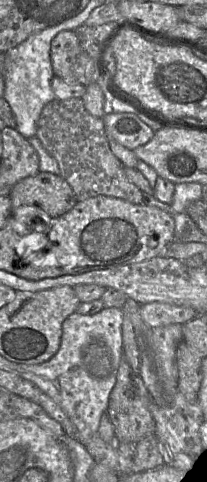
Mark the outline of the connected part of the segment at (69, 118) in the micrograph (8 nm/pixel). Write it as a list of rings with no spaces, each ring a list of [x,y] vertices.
[[[82,98],[55,99],[48,103],[37,122],[36,137],[57,161],[60,176],[71,186],[78,202],[97,196],[109,196],[132,204],[144,204],[147,194],[128,179],[126,167],[113,154],[103,118],[91,115]]]

